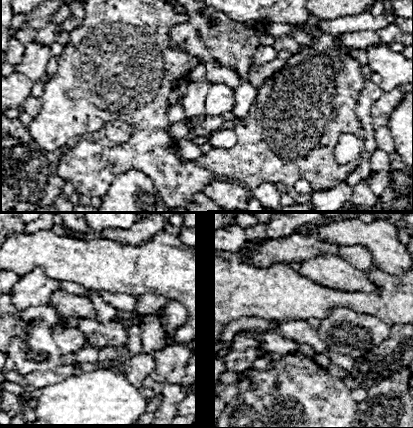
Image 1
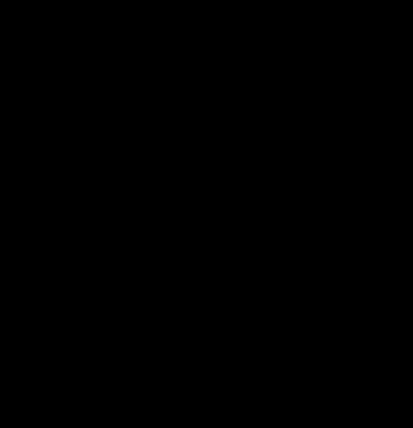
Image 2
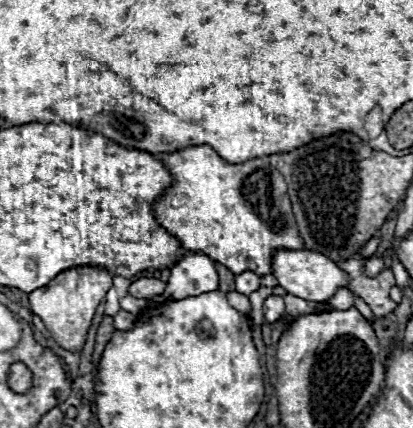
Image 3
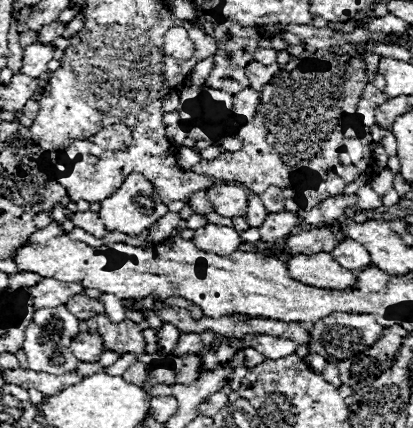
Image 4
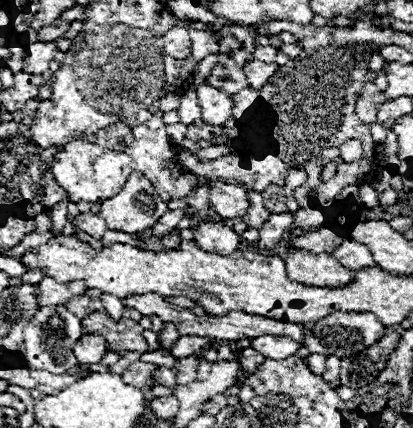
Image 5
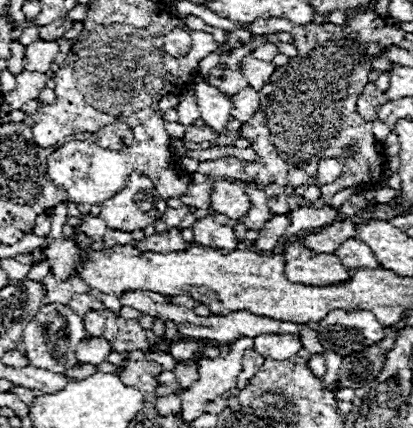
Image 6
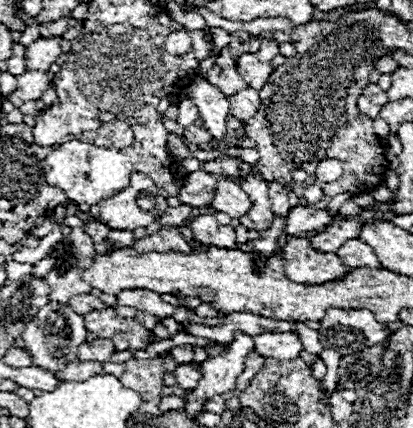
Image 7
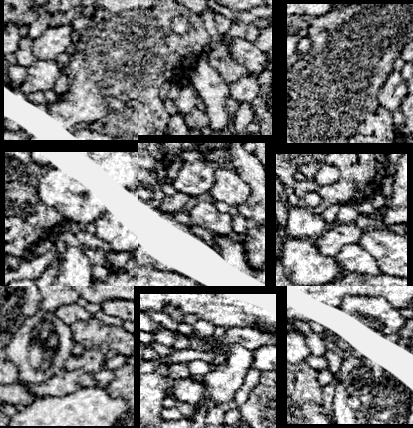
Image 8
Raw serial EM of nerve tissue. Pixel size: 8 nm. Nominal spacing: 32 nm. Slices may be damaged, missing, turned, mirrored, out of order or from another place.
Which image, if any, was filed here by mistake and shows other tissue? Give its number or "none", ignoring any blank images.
3

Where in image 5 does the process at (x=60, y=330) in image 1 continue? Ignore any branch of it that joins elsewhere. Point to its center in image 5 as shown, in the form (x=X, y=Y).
(x=91, y=349)

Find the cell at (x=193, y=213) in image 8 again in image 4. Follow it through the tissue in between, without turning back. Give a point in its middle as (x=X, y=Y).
(x=214, y=238)

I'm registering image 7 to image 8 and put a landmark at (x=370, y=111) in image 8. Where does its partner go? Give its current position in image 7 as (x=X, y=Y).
(x=352, y=117)

